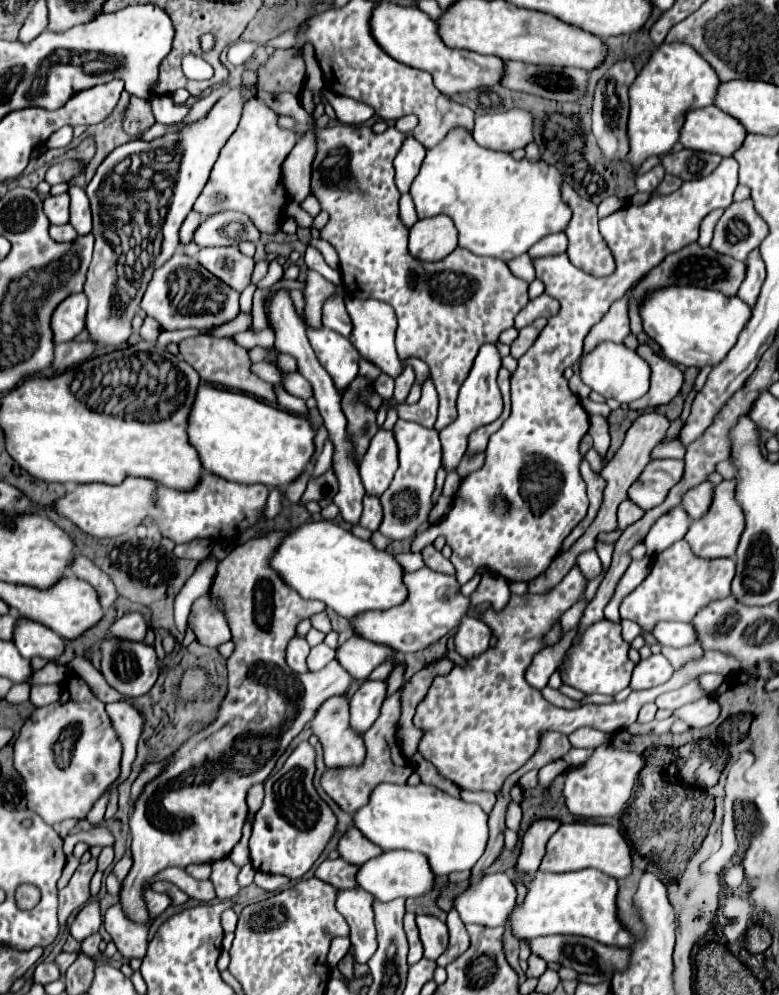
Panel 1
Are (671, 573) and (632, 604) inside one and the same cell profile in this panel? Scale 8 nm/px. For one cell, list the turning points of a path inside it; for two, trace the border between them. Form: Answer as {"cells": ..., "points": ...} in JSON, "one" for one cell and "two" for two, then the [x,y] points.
{"cells":"one","points":[[658,589]]}

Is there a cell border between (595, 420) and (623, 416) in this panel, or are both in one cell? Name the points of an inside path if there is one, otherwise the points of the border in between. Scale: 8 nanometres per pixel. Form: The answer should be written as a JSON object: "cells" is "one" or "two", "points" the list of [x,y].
{"cells":"two","points":[[608,419],[608,422],[610,423],[610,436],[612,436],[612,443],[610,444],[610,449],[608,450],[607,454],[608,458]]}

